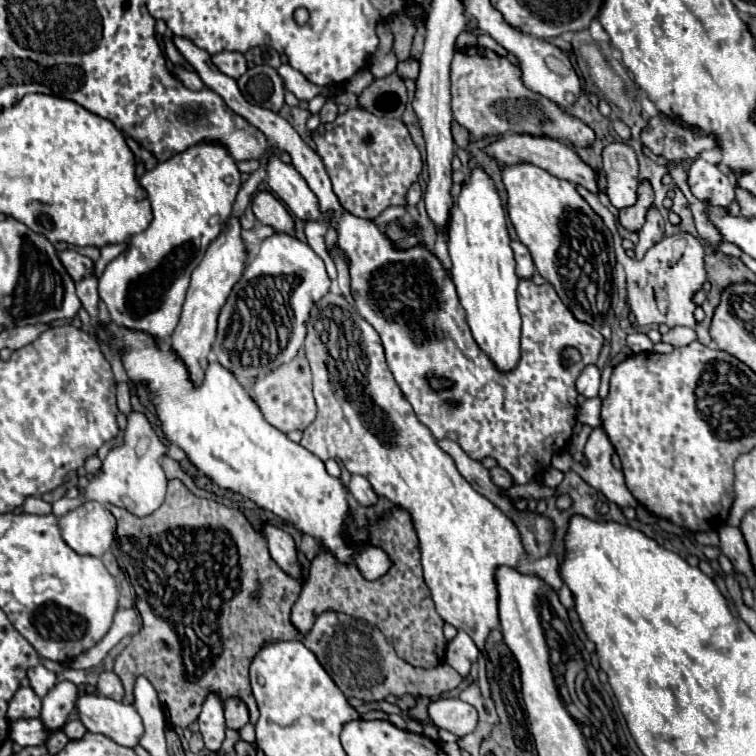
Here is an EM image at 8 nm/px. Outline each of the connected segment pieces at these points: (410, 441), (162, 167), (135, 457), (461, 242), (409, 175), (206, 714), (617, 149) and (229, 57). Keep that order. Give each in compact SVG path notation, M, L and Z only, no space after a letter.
M327 292L307 320L307 336L303 342L307 360L313 372L313 394L319 406L315 422L303 430L301 446L313 452L317 458L327 462L329 458L339 458L351 474L365 476L379 496L389 498L395 506L411 514L419 548L421 564L425 572L425 582L431 590L439 616L471 636L475 646L485 654L485 638L489 630L499 626L497 614L497 588L495 588L495 566L507 564L525 574L535 574L543 578L551 588L561 588L563 580L559 576L559 564L555 556L547 556L529 562L519 538L515 524L495 508L485 496L481 496L457 470L455 462L447 452L437 446L431 430L419 422L411 404L405 400L401 388L397 386L383 352L379 334L367 320L355 312L355 308L337 292Z
M195 144L195 148L173 154L169 160L159 162L153 170L147 170L139 182L149 194L153 220L147 230L131 238L129 248L123 254L107 264L103 276L99 278L99 296L105 302L115 324L147 332L159 340L161 348L165 348L179 322L191 272L201 262L207 246L217 238L225 220L229 218L235 196L241 188L241 178L235 160L227 156L227 148L219 148L219 144Z
M131 412L127 414L127 426L123 432L123 444L113 446L105 460L101 462L101 472L95 474L87 488L79 492L77 498L67 498L63 496L53 504L53 514L63 516L71 510L75 510L79 504L87 500L97 500L101 504L113 504L119 508L129 510L135 516L149 516L155 512L167 492L167 478L163 474L163 468L159 464L159 458L167 452L167 446L159 440L159 436L153 430L153 424L147 420L143 412Z
M473 170L471 176L463 182L463 190L455 200L455 208L451 212L451 220L447 224L449 236L449 254L453 262L453 284L459 294L459 302L467 314L467 324L479 348L491 358L499 372L511 372L517 368L521 358L521 316L517 310L517 274L515 274L515 258L511 250L511 240L507 234L507 218L501 198L495 190L493 180L483 170Z
M353 108L337 116L335 122L321 124L313 138L339 204L353 216L375 218L389 206L405 204L409 186L421 174L421 154L407 126L397 118L379 118Z
M211 692L205 702L203 710L197 718L199 732L203 734L205 748L209 752L217 752L223 738L225 738L225 718L223 718L223 702L219 700L217 692Z
M613 142L603 148L603 170L607 176L607 196L613 206L631 206L637 198L639 160L627 142Z
M219 52L219 54L213 54L211 60L223 74L235 80L243 76L243 72L247 72L247 60L241 52Z

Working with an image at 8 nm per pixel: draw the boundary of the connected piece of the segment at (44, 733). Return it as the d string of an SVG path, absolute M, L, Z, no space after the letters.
M41 718L35 720L15 720L11 722L9 738L19 746L41 746L47 742L51 732L45 728Z

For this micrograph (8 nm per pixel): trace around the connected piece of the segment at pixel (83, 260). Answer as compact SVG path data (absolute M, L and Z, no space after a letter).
M63 250L63 252L59 252L59 258L75 282L79 282L87 276L93 276L93 272L95 272L95 262L87 256L81 256L75 250Z

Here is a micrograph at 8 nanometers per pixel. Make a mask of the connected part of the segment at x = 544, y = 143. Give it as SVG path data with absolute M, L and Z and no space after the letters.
M505 134L499 140L491 142L487 148L483 148L485 154L489 154L493 160L497 160L499 164L515 164L515 162L531 162L543 170L547 170L549 174L557 176L557 178L565 178L573 184L581 184L585 186L589 192L593 192L595 196L599 194L599 186L597 186L597 176L593 172L593 168L589 164L585 164L579 154L563 140L555 140L549 136L519 136L519 134Z

